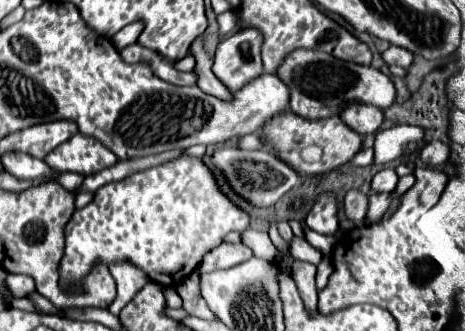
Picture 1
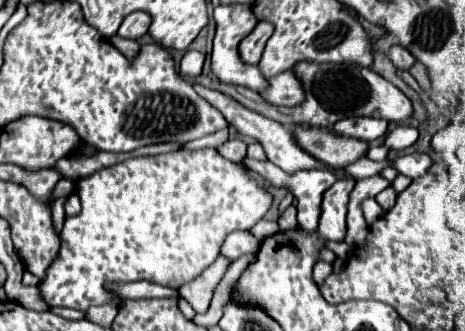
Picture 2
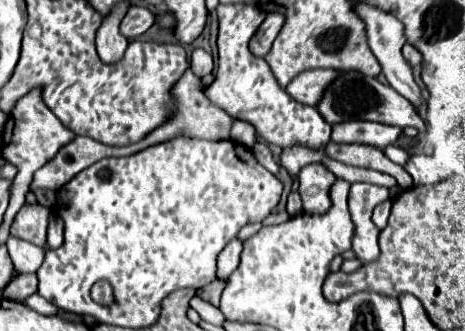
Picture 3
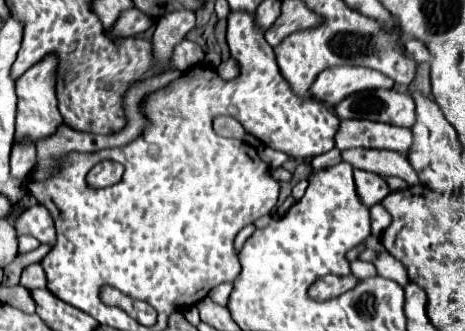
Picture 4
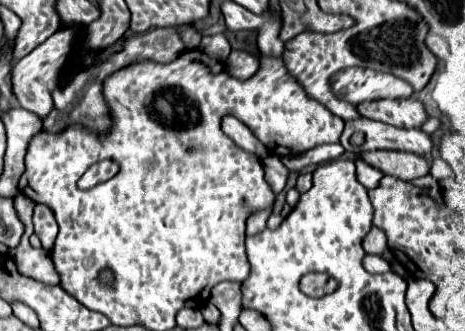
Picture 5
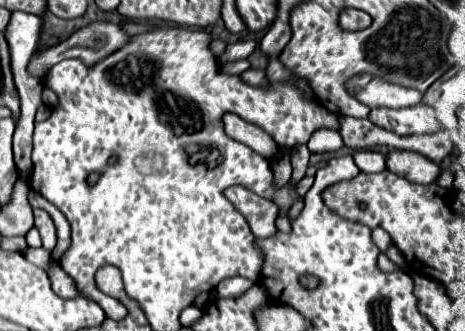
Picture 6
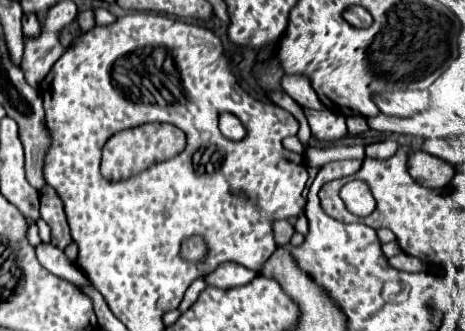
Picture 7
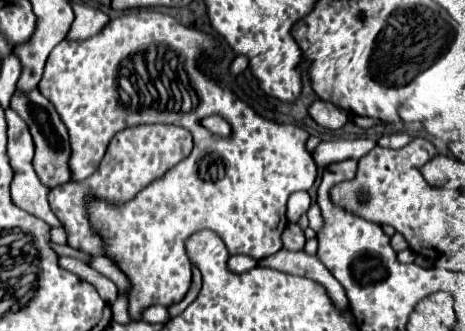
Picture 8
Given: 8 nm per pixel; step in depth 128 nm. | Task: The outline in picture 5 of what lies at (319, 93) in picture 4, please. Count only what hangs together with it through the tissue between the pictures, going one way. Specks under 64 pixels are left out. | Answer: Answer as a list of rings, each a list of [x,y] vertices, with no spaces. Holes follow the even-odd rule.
[[[346,68],[344,72],[338,72],[332,76],[332,90],[342,100],[348,100],[352,104],[362,104],[370,100],[404,100],[412,96],[412,88],[384,72],[372,72],[372,68]]]

